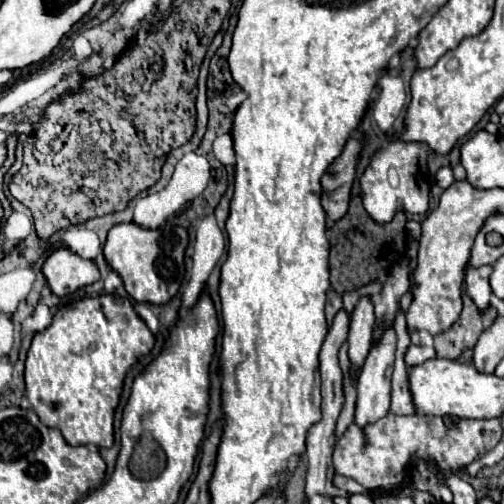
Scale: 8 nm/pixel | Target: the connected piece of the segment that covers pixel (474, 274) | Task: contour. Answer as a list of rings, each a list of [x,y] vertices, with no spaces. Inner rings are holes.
[[[485,265],[479,269],[469,267],[465,271],[465,281],[467,281],[467,295],[473,299],[477,309],[487,309],[489,307],[489,297],[491,297],[491,285],[489,285],[489,275],[493,273],[493,267]]]

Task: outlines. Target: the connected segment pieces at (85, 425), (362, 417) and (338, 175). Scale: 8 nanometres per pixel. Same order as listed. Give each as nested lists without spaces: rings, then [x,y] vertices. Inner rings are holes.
[[[101,295],[101,297],[87,297],[87,299],[81,299],[77,303],[71,303],[71,305],[65,305],[61,307],[57,313],[55,313],[55,319],[53,323],[45,329],[45,331],[39,331],[35,333],[33,341],[31,341],[31,349],[27,353],[27,361],[25,361],[25,395],[27,399],[31,401],[33,405],[33,411],[39,415],[41,423],[47,425],[47,427],[55,427],[61,431],[61,435],[65,437],[65,441],[69,445],[95,445],[95,447],[111,447],[113,445],[113,415],[115,415],[115,407],[119,405],[119,395],[121,395],[121,389],[123,389],[123,379],[129,371],[129,367],[141,359],[143,355],[147,355],[155,345],[155,337],[153,333],[149,331],[149,327],[143,323],[143,319],[135,313],[133,305],[129,299],[123,299],[123,297],[115,297],[115,295]]]
[[[387,327],[383,333],[383,339],[371,349],[369,357],[365,359],[365,365],[361,369],[361,375],[357,379],[357,409],[355,409],[355,425],[365,427],[369,423],[375,423],[383,419],[389,413],[391,405],[391,373],[393,373],[393,361],[395,361],[395,331],[393,327]]]
[[[351,137],[343,149],[343,153],[331,163],[327,173],[321,179],[323,195],[321,195],[321,205],[327,213],[327,225],[333,225],[347,213],[349,197],[351,197],[351,187],[355,181],[355,167],[357,167],[357,157],[361,151],[363,143],[357,137]]]

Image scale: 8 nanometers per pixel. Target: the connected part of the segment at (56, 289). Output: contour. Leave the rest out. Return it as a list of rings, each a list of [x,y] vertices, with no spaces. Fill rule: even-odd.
[[[61,247],[53,251],[41,267],[49,289],[57,297],[75,293],[79,287],[91,285],[99,279],[99,271],[93,261],[81,259],[77,253]]]

